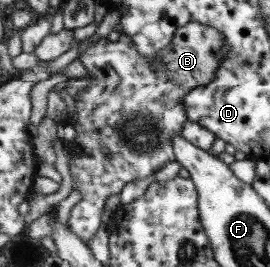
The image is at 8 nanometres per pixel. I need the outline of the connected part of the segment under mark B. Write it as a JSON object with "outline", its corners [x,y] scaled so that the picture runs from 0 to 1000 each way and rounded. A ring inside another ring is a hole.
{"outline":[[[704,82],[659,105],[607,191],[556,228],[541,228],[507,195],[493,154],[463,131],[444,131],[422,161],[393,139],[367,142],[356,157],[326,165],[311,199],[289,213],[319,262],[311,288],[333,296],[333,322],[319,322],[304,352],[270,363],[281,419],[259,427],[244,449],[285,498],[274,528],[244,539],[252,558],[274,558],[281,569],[256,577],[267,704],[293,712],[304,734],[263,783],[248,835],[311,906],[333,906],[348,891],[370,839],[370,801],[407,730],[437,730],[456,693],[570,652],[615,607],[648,599],[630,521],[659,506],[678,453],[689,449],[674,363],[689,341],[763,315],[793,288],[793,266],[819,225],[811,180],[822,169],[830,142],[793,105]]]}

